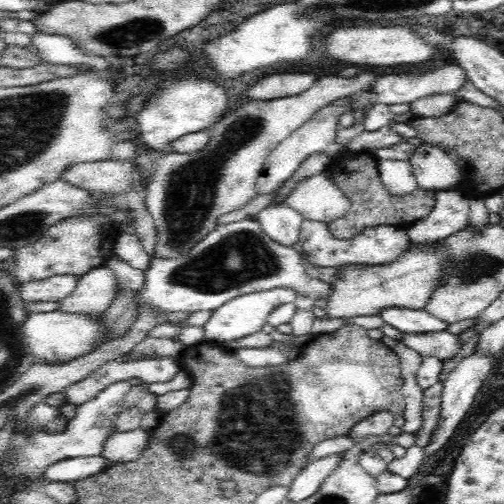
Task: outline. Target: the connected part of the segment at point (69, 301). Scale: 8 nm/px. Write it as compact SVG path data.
M105 265L94 268L77 283L74 293L58 302L58 311L100 317L118 295L114 271Z

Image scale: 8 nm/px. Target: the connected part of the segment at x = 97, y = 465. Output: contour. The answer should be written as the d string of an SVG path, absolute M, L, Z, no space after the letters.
M102 455L65 458L50 464L44 472L43 480L72 483L95 474L100 474L100 472L105 471L112 464Z

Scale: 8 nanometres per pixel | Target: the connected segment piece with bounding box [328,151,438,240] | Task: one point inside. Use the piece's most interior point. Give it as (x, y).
(371, 204)

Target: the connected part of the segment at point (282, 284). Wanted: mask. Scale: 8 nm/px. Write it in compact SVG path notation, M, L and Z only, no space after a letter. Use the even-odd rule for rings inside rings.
M256 218L217 226L180 258L152 255L144 277L144 288L137 294L139 312L147 305L160 313L212 312L237 296L274 288L290 288L299 295L328 301L333 290L332 285L311 278L300 252L275 242Z

